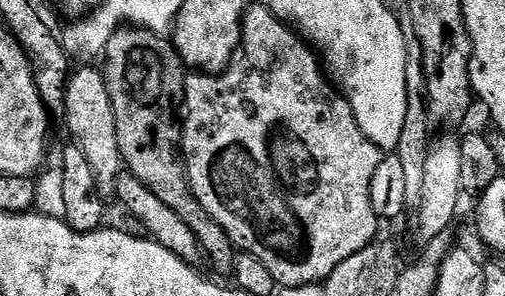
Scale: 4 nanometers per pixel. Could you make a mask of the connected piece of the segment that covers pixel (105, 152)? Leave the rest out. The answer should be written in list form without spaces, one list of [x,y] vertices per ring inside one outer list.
[[[94,66],[76,68],[65,95],[65,107],[69,115],[67,123],[74,137],[72,139],[86,157],[95,178],[97,193],[105,201],[114,200],[117,193],[117,179],[123,171],[123,164],[117,143],[117,129],[114,107],[109,97],[104,74]]]

